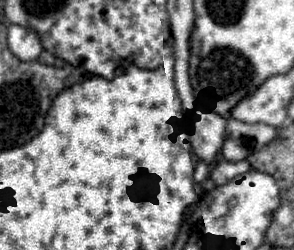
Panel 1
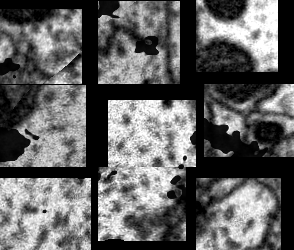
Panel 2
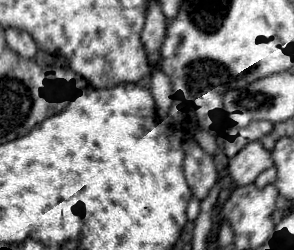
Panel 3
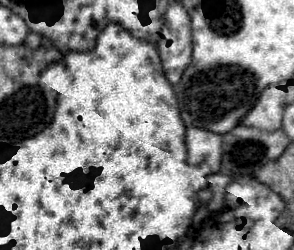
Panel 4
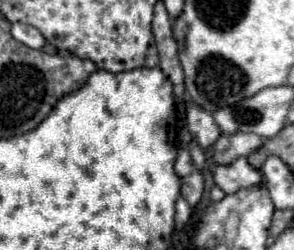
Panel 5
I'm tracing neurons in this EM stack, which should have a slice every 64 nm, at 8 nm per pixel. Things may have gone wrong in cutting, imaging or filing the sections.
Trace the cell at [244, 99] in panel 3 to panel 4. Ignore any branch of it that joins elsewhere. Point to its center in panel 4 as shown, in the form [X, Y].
[268, 114]

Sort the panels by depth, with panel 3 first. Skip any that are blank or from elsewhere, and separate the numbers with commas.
3, 5, 1, 2, 4

